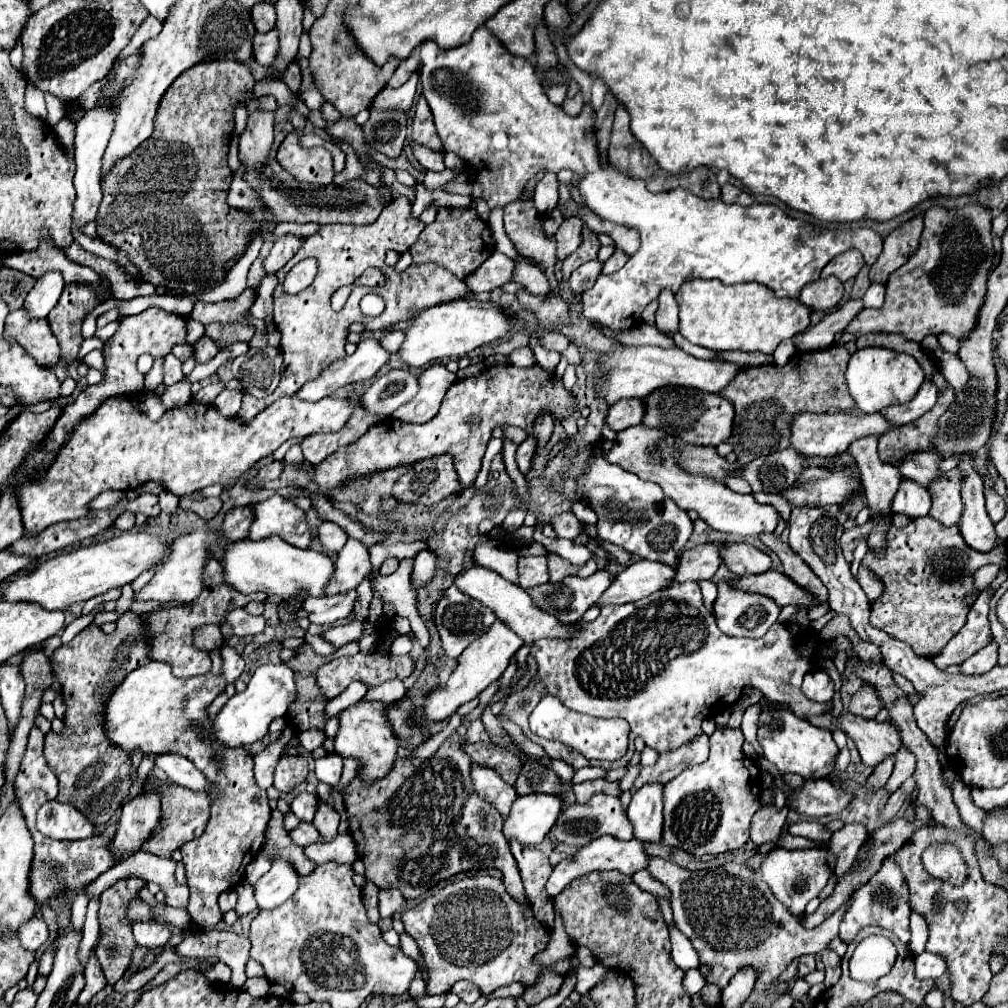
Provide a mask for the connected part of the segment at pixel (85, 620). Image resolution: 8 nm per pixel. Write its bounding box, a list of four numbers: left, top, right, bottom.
[63,615,93,643]

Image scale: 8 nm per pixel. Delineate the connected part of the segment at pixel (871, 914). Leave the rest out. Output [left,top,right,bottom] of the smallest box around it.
[839,857,911,943]

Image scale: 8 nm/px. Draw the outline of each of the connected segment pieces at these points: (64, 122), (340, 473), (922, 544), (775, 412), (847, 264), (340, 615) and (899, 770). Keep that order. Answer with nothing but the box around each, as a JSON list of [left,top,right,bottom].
[[55,117,75,147],[315,365,575,497],[861,517,1007,657],[719,345,855,477],[821,251,863,281],[303,591,357,625],[885,745,915,793]]

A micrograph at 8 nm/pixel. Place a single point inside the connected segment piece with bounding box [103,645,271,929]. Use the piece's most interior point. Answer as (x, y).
(151, 711)

